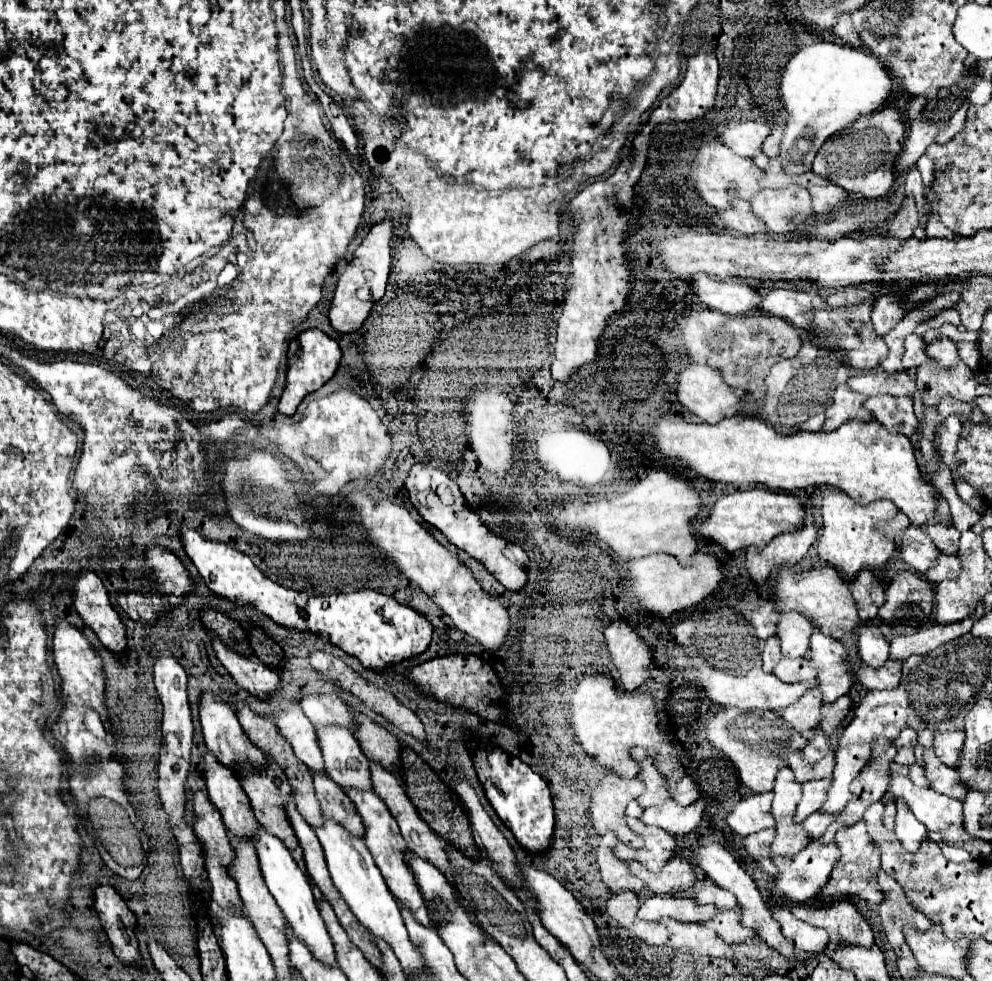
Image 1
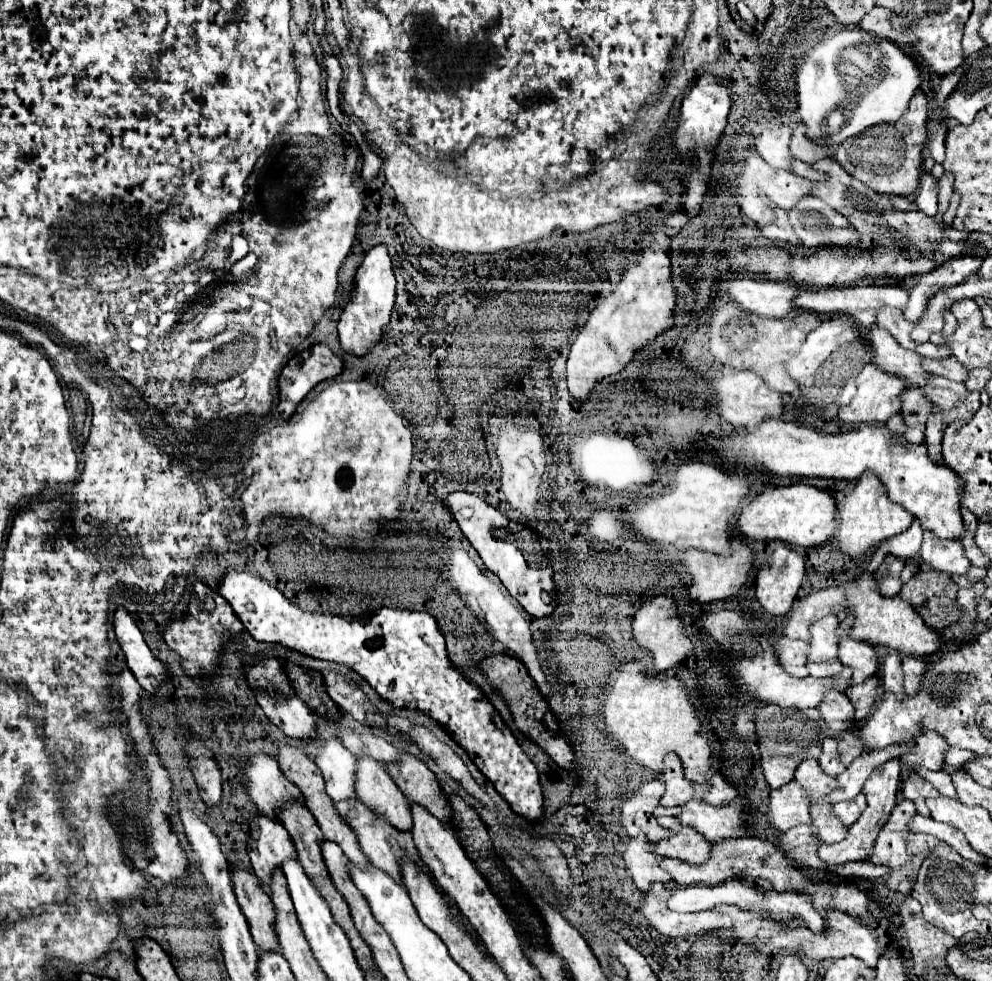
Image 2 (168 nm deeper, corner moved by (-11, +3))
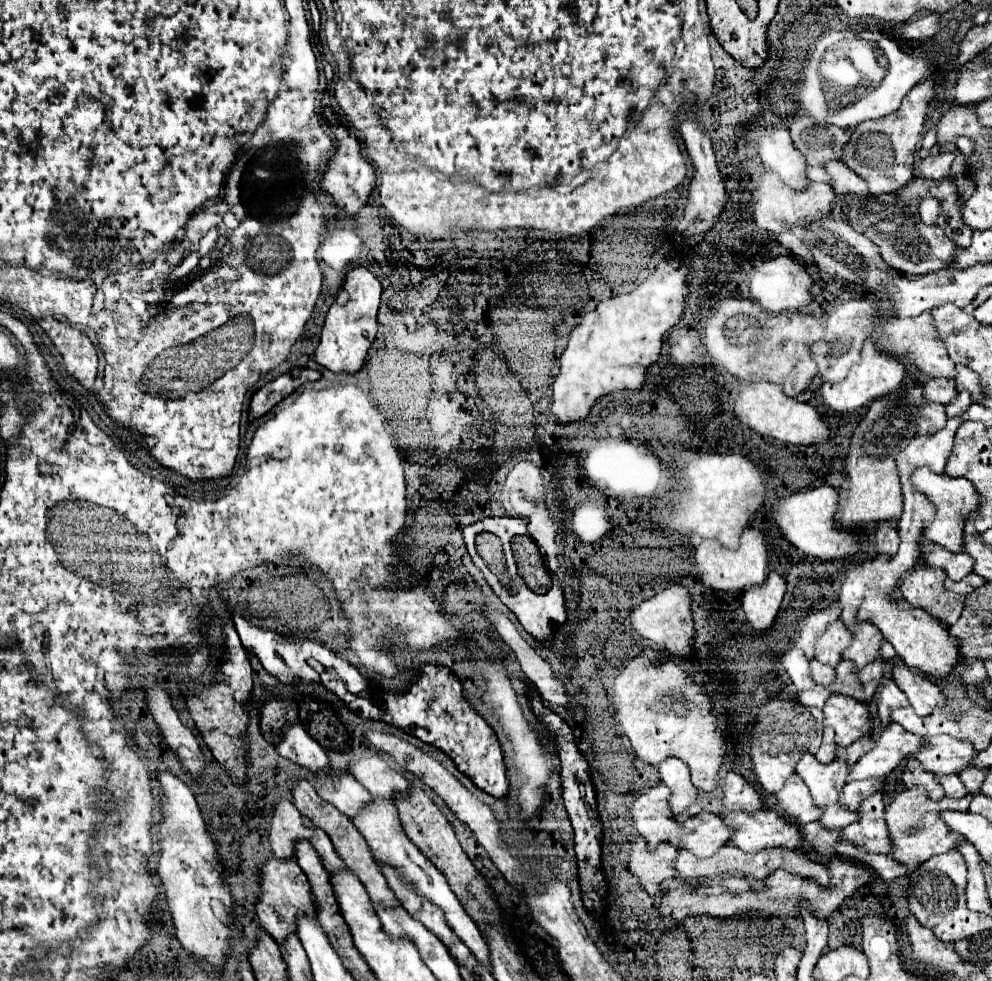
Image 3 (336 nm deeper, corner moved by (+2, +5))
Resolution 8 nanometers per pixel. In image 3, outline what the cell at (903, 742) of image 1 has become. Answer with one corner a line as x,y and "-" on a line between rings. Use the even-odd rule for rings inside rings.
926,735
926,747
912,753
930,773
960,773
976,755
972,743
954,739
950,735

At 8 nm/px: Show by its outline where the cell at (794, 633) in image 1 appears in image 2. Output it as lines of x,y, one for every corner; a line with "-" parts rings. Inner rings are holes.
829,615
823,617
821,621
811,625
811,653
809,653
809,661
833,661
837,659
837,645
839,645
839,637
837,637
837,627
839,627
839,617

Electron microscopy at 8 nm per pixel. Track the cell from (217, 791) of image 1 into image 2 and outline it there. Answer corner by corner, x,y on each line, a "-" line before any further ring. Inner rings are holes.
253,815
249,827
249,857
253,873
261,877
263,885
269,885
269,873
279,869
285,861
297,859
297,849
285,827
265,815

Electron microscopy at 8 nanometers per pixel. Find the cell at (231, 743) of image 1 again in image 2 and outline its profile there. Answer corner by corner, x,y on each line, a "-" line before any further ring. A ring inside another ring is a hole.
263,753
249,759
249,765
245,767
245,777
249,797
257,803
259,813
269,819
277,821
277,809
281,809
285,801
305,803
301,791
291,781
287,781
277,761

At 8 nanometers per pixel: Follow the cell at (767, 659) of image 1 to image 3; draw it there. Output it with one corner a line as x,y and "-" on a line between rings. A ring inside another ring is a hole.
788,649
782,657
780,657
786,673
790,675
792,683
798,687
798,689
812,689
814,687
814,681
810,677
810,671
808,671
808,659
804,655
802,649

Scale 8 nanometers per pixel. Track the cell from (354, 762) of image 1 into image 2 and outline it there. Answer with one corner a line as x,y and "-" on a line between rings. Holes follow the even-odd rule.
369,757
357,759
357,797
363,805
371,807
379,817
385,817
397,831
409,831
413,827
411,805
407,797
393,783
389,773

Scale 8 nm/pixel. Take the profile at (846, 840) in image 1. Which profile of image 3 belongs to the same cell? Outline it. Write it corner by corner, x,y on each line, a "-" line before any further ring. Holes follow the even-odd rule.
912,787
912,789
906,789
906,791
894,795
894,799
886,805
884,817
886,817
886,825
888,825
888,833
890,833
890,843
892,843
890,857
906,867
906,875
910,875
920,863
924,863
932,855
946,853
946,851
954,849
960,841
964,841
964,837
960,837
952,829
942,827
944,823
940,821
938,811
944,811
944,809
966,811
968,797
962,797
962,799
942,797
940,801
930,801
930,799
926,799
924,787

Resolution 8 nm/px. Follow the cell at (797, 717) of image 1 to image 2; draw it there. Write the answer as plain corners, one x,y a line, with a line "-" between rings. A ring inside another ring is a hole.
829,689
825,701
819,705
819,711
823,713
823,719
829,727
829,735
835,739
839,739
837,735
855,727
855,709
845,693

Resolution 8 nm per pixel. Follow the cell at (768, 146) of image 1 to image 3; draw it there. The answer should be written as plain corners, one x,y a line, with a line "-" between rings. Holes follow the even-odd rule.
802,117
796,119
790,127
794,147
806,157
808,165
820,165
820,167
828,159
840,159
842,143
846,143
850,139
850,133
852,133
850,129
804,123
-
834,143
836,143
836,147
834,147

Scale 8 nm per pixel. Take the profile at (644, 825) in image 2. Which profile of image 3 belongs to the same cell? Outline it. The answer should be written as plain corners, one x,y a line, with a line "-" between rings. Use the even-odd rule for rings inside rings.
660,783
638,795
634,805
630,807
630,821
634,831
642,835
650,845
658,845
684,833
674,821
672,811
668,809
668,795
668,787

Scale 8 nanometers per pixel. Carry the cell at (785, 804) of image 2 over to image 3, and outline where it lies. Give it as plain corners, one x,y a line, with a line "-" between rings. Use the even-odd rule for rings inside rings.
790,775
784,787
778,793
774,793
774,797
776,809
796,825
818,821
820,817
820,809
812,803
810,791
798,775

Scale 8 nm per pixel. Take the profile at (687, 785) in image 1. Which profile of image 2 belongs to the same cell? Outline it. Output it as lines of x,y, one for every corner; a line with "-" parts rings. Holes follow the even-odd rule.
713,775
709,783
711,787
705,795
705,801
711,805
729,805
735,797
739,797
737,789
733,789
721,775

